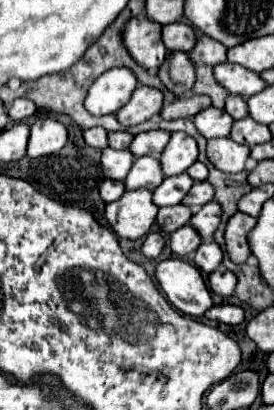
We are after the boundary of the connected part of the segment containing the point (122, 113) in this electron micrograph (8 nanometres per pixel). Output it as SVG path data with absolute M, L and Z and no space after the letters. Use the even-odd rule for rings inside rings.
M139 86L131 100L117 110L117 120L123 126L135 126L149 120L163 106L163 92L153 86Z

